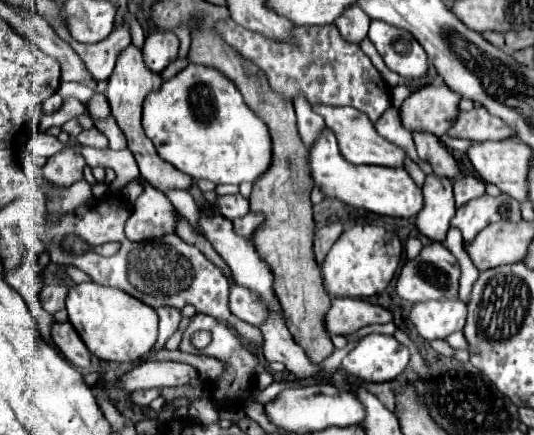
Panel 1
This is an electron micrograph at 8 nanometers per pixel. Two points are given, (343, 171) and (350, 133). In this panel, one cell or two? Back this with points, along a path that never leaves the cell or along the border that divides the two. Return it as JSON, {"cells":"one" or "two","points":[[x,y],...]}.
{"cells":"two","points":[[325,128],[328,128],[336,136],[340,153],[346,161],[353,164],[403,167]]}

